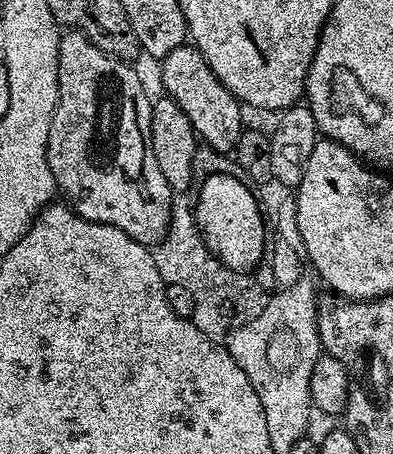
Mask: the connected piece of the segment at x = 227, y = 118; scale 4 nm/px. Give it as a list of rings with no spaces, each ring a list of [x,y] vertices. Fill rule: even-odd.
[[[184,43],[179,49],[173,49],[168,56],[161,58],[160,65],[165,96],[171,97],[180,111],[188,115],[195,134],[205,144],[217,152],[229,154],[237,146],[244,128],[244,109],[238,98],[224,87],[224,83],[220,83],[220,79],[216,79],[212,67],[208,67],[204,55],[193,44]]]

